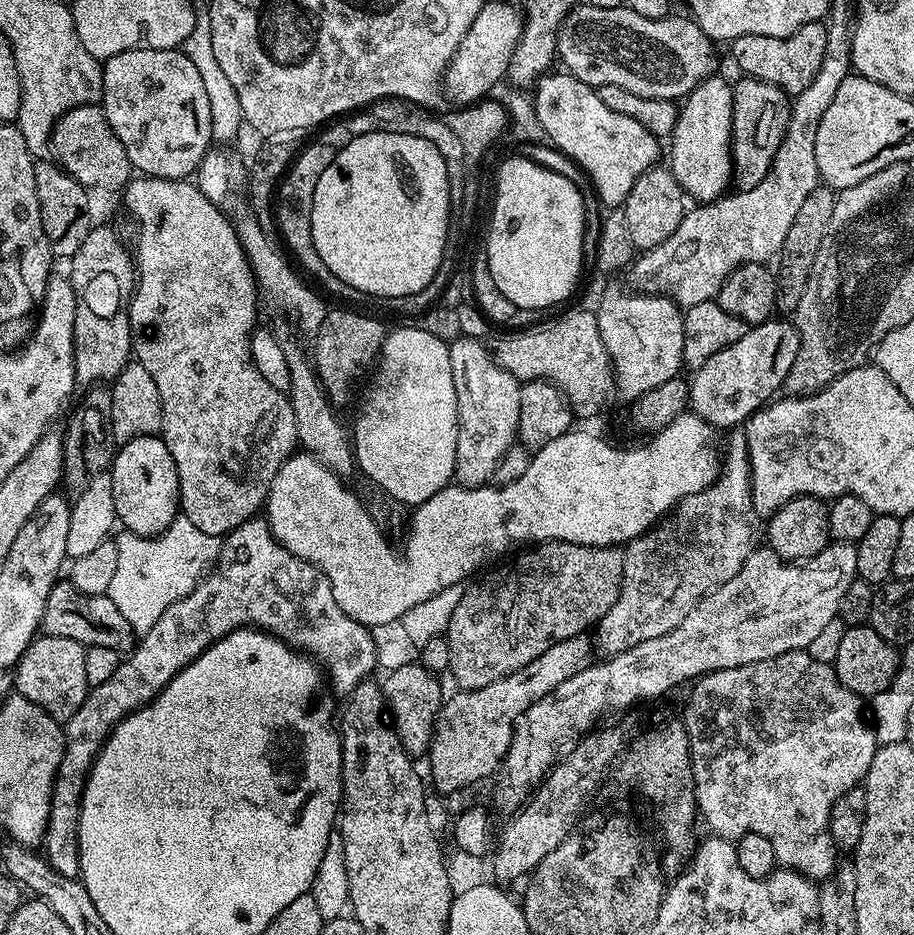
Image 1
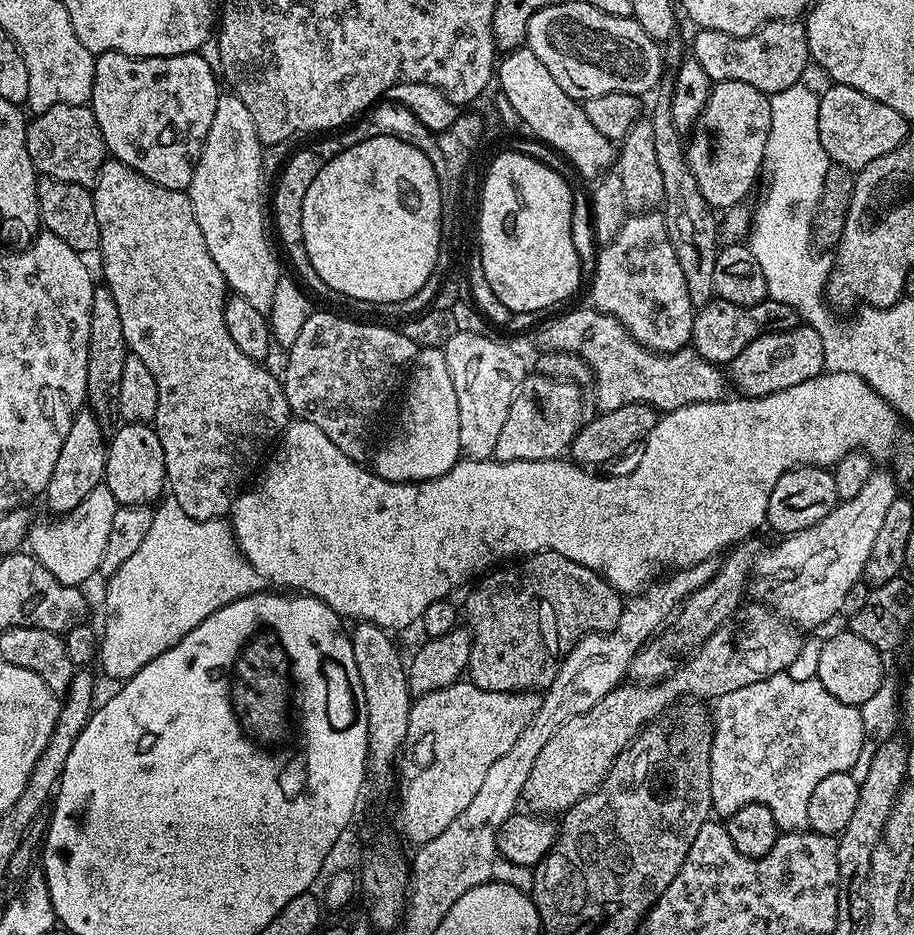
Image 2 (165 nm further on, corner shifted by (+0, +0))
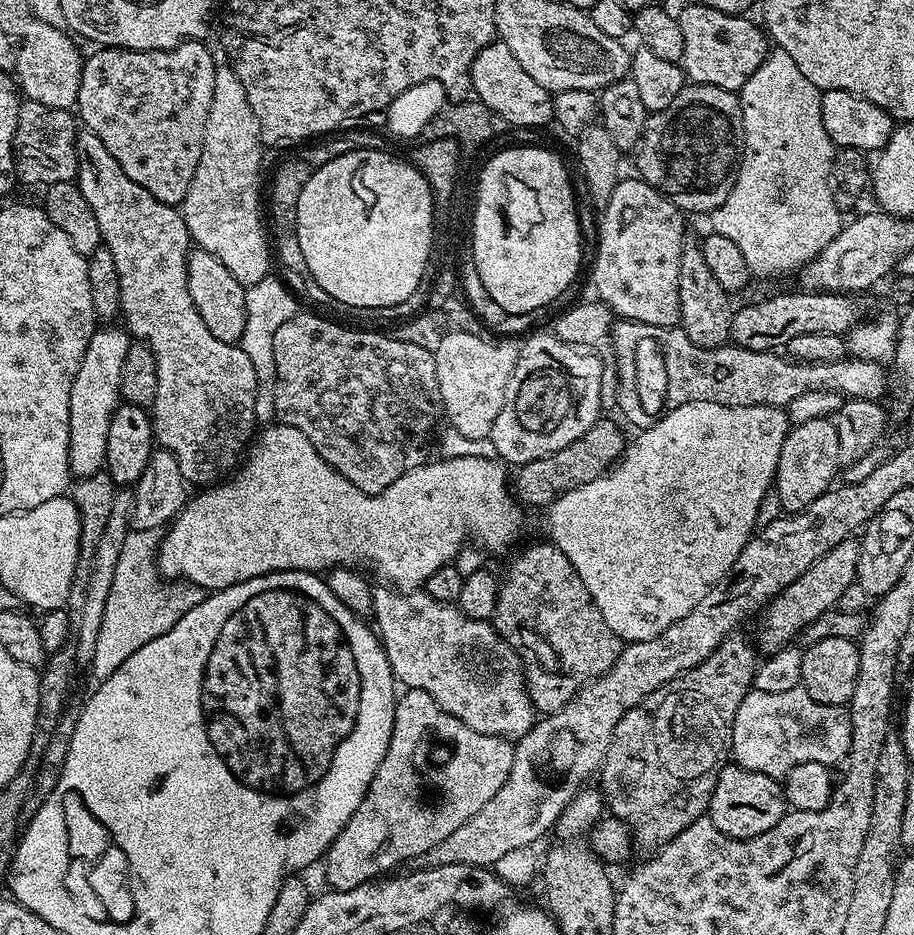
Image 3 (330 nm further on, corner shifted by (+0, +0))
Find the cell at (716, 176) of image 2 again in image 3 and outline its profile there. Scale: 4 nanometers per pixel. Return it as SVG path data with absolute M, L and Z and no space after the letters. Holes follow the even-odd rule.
M689 83L678 94L678 98L670 102L670 106L649 115L644 134L634 152L636 168L640 171L637 173L639 179L654 186L670 202L677 204L681 212L710 214L715 208L720 208L726 198L730 198L743 146L744 127L739 95L722 90L718 86Z

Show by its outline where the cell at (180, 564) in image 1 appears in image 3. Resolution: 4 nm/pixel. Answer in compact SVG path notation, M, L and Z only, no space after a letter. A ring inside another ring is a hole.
M155 528L141 532L129 531L122 555L114 569L114 586L110 586L110 598L106 598L106 614L102 614L102 630L98 630L98 646L90 671L102 682L130 654L142 650L146 642L154 642L174 627L185 614L204 599L205 589L187 582L169 582L158 571L158 549L162 536Z

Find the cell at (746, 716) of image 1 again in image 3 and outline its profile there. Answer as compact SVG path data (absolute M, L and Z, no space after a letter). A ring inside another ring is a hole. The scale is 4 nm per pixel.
M803 686L781 693L764 693L749 690L746 698L738 706L738 714L734 714L734 726L730 741L730 756L735 763L748 772L757 772L767 776L782 778L794 766L802 762L822 762L829 766L843 761L848 755L850 746L850 718L847 707L839 704L823 704L814 698Z

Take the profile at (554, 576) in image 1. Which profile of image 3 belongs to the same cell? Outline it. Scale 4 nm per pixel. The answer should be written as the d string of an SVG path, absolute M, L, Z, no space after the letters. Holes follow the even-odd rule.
M551 542L532 544L500 580L494 627L520 656L528 697L537 713L562 710L585 684L607 674L618 658L622 641L606 626L590 590L570 566L570 558Z

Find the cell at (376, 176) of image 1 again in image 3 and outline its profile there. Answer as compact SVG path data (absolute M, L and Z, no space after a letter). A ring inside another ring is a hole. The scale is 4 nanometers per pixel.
M371 148L370 150L347 152L315 169L310 182L306 182L306 186L302 186L302 195L298 198L298 214L296 215L296 237L298 246L302 250L302 258L306 258L308 273L312 275L313 280L318 282L318 286L322 286L322 290L326 290L329 301L337 300L338 303L345 304L348 308L364 307L367 310L386 307L391 300L404 302L408 298L408 292L414 292L415 287L418 286L419 276L425 270L427 259L430 257L434 237L431 186L411 162L391 156L388 150Z

